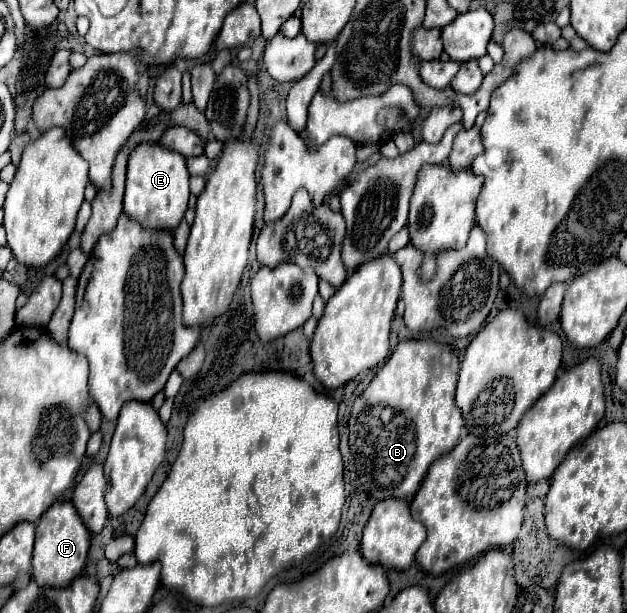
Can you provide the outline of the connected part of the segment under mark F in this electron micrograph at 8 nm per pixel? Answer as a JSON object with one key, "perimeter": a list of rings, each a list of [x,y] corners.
{"perimeter":[[[71,501],[53,503],[37,523],[35,535],[35,551],[32,554],[32,577],[37,585],[69,585],[69,581],[77,579],[83,573],[87,551],[89,551],[91,533],[83,525],[77,509]]]}

